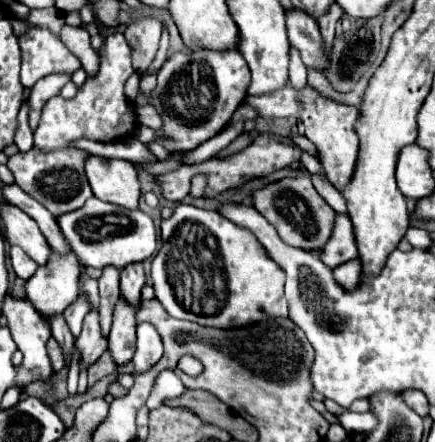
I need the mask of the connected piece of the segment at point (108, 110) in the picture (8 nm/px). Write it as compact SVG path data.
M120 32L108 34L104 44L96 52L100 58L100 68L94 76L86 78L86 82L78 88L78 94L70 100L54 96L44 104L40 124L34 132L34 146L40 148L42 152L68 148L78 138L108 144L128 140L136 134L138 118L134 112L134 104L124 94L124 84L134 74L134 68L130 64L130 48L124 34Z

